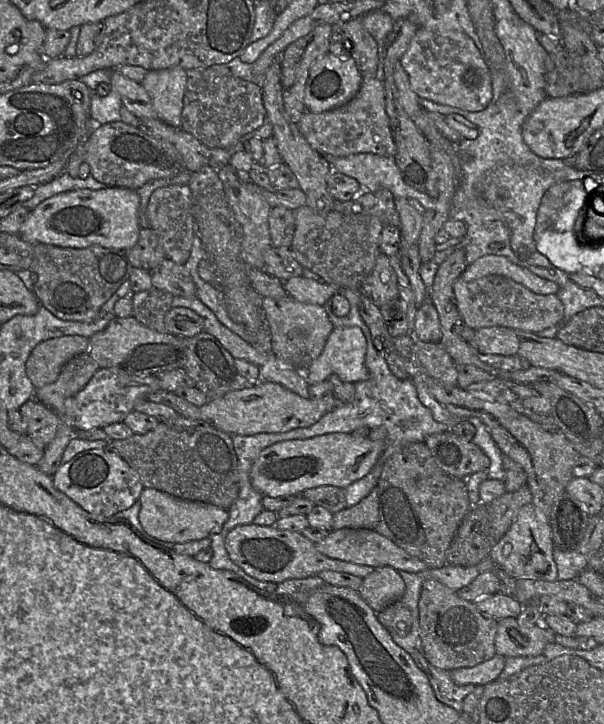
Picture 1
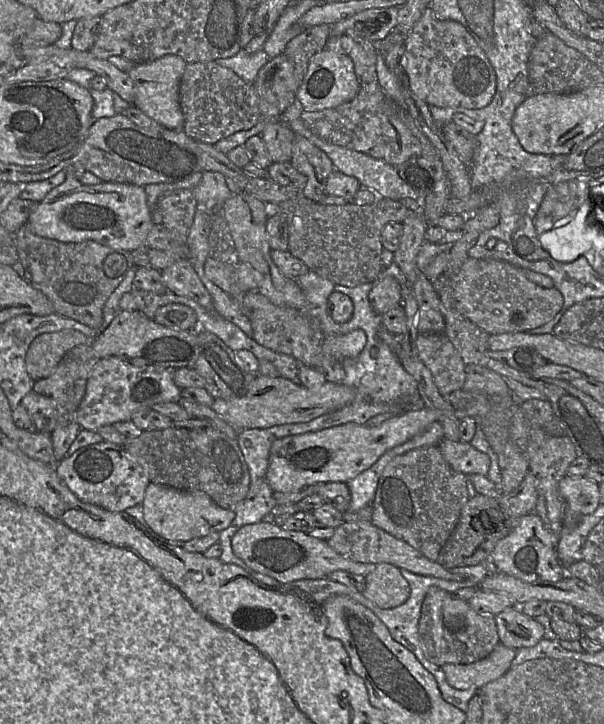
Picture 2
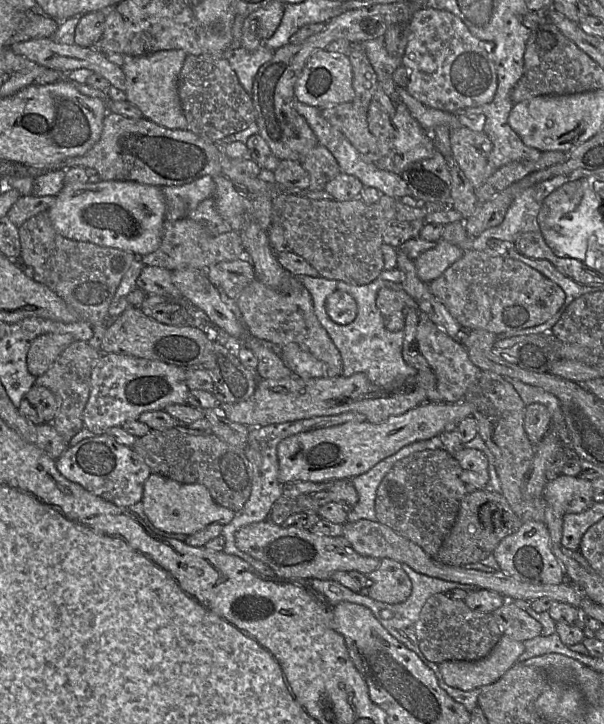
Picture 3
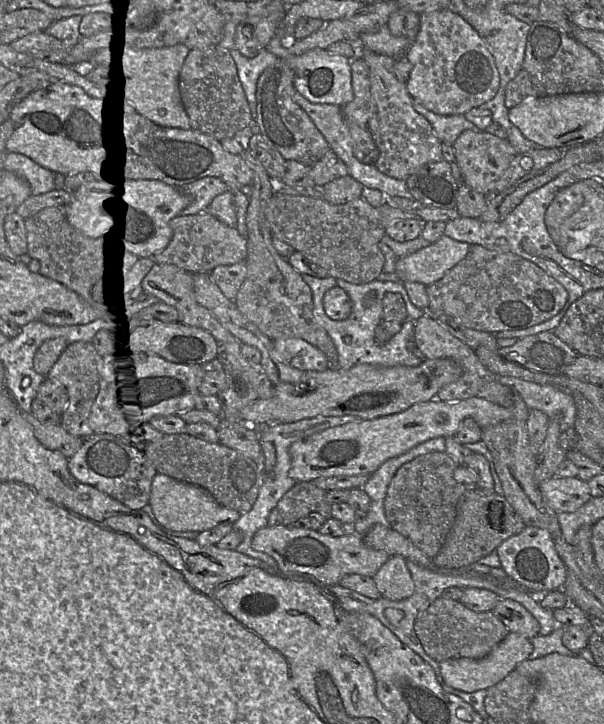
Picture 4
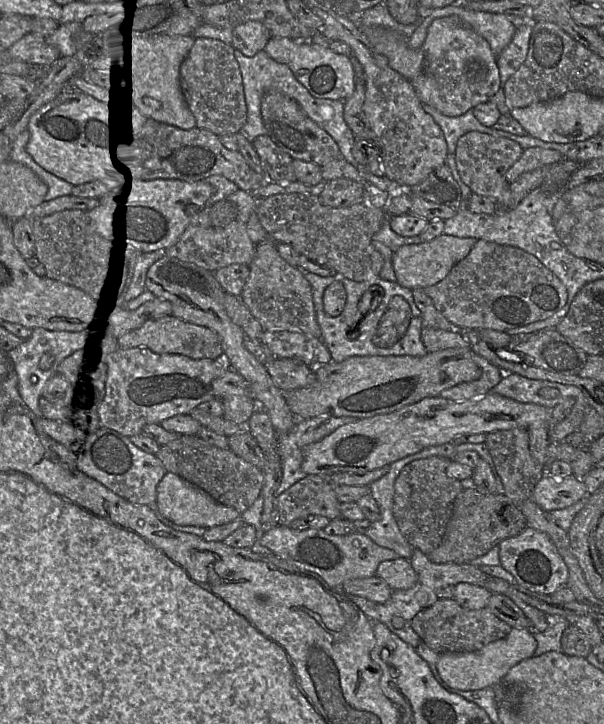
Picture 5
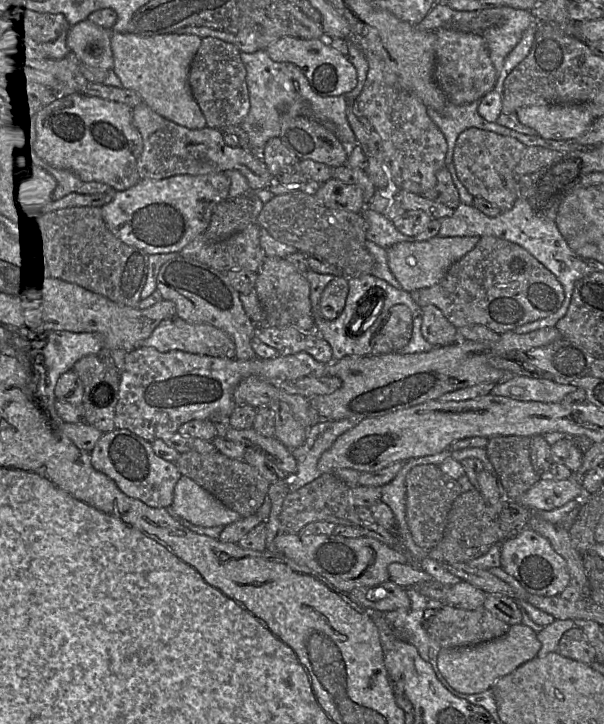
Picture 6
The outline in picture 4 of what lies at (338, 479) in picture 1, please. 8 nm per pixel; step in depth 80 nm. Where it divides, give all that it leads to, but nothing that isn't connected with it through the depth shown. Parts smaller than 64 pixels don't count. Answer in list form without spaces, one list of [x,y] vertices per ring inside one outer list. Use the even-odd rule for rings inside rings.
[[[479,397],[456,402],[433,399],[405,411],[360,423],[350,422],[315,433],[290,446],[289,476],[296,482],[334,476],[372,475],[385,461],[437,437],[455,436],[461,423],[472,418],[482,429],[512,417],[512,409]]]

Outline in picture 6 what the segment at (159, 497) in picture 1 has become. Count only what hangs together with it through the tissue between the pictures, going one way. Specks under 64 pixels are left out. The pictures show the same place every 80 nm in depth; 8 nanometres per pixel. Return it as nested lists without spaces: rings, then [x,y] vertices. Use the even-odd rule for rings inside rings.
[[[182,475],[175,485],[171,512],[203,527],[226,526],[241,518],[191,478]]]

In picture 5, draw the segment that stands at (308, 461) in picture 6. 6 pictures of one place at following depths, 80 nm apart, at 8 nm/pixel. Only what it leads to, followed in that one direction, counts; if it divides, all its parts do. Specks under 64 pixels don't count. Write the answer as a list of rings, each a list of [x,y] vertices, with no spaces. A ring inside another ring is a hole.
[[[318,416],[297,421],[290,431],[278,434],[282,480],[275,496],[278,497],[306,476],[306,473],[302,470],[302,463],[307,446],[323,439],[339,427],[355,423],[358,420],[358,418],[347,416]]]

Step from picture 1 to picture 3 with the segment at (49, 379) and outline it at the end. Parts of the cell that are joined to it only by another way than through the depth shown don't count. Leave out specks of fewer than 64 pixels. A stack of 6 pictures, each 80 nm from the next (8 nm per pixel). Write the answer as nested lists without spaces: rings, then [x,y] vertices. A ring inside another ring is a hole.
[[[43,334],[31,344],[27,353],[27,368],[31,375],[39,377],[47,372],[59,355],[75,338],[71,334]]]

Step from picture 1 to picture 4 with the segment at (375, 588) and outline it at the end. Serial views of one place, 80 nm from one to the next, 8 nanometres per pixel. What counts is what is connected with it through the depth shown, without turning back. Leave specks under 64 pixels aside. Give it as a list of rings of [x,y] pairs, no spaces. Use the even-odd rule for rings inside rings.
[[[392,556],[372,577],[381,597],[399,601],[414,593],[415,585],[407,561],[401,556]]]

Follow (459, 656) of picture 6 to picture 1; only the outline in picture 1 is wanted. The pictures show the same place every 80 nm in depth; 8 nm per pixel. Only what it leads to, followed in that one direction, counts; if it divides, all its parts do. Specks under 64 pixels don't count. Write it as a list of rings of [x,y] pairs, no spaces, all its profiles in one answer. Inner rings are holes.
[[[495,654],[491,659],[474,667],[457,668],[450,671],[453,682],[459,686],[473,684],[485,686],[499,678],[504,669],[506,657]]]

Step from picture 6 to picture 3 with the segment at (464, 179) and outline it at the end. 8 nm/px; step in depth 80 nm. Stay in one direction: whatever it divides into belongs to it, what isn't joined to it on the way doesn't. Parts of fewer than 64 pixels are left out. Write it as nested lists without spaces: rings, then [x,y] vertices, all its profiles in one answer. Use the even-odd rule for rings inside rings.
[[[459,126],[451,129],[452,156],[474,188],[493,173],[488,162],[492,142],[484,132]]]

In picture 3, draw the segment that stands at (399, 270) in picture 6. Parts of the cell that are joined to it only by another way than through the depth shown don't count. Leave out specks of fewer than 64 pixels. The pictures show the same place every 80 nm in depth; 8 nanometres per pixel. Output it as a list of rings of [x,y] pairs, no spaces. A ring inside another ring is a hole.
[[[441,239],[432,249],[414,260],[418,277],[426,284],[438,278],[449,266],[460,259],[464,250]]]

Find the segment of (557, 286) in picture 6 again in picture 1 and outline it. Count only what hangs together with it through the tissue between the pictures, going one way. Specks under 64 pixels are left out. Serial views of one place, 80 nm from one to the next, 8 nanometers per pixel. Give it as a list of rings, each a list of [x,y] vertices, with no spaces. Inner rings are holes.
[[[487,275],[473,281],[458,278],[453,286],[457,309],[470,328],[507,327],[538,333],[560,325],[564,306],[557,294],[536,294],[520,283],[501,275]]]

